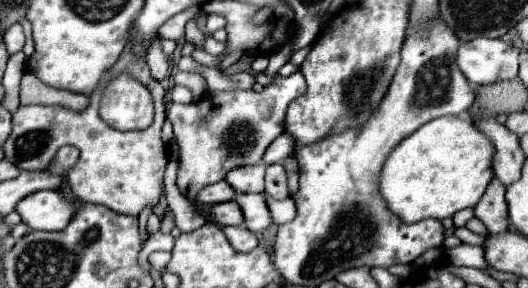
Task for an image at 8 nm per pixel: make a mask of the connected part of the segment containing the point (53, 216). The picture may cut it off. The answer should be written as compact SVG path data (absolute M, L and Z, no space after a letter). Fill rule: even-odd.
M38 190L16 204L16 212L26 226L46 232L64 230L64 226L72 220L72 210L72 204L56 190Z

